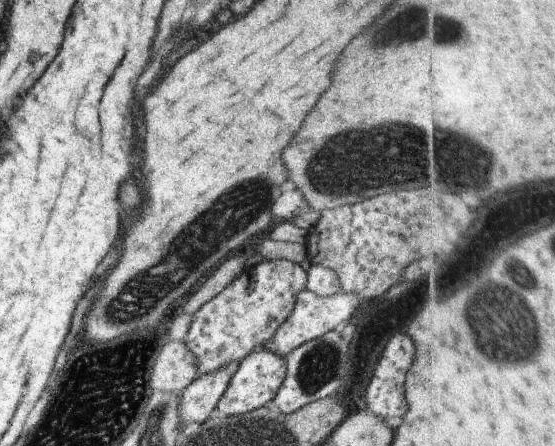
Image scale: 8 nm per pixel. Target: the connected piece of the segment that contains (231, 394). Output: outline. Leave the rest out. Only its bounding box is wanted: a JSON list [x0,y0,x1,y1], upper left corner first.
[216,350,285,417]

